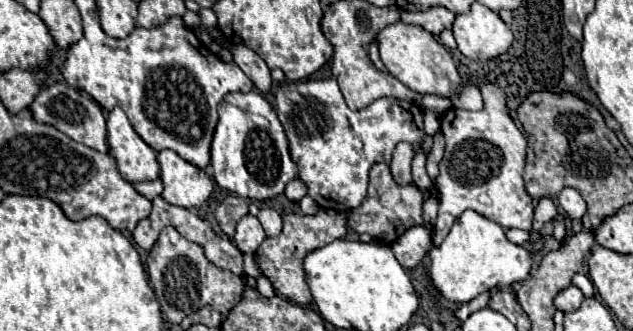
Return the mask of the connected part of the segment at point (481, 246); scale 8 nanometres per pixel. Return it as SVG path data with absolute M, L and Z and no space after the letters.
M465 211L445 241L431 249L431 279L441 295L453 303L467 303L489 289L511 287L529 277L533 255L527 247L515 245L505 237L505 229L487 217Z

